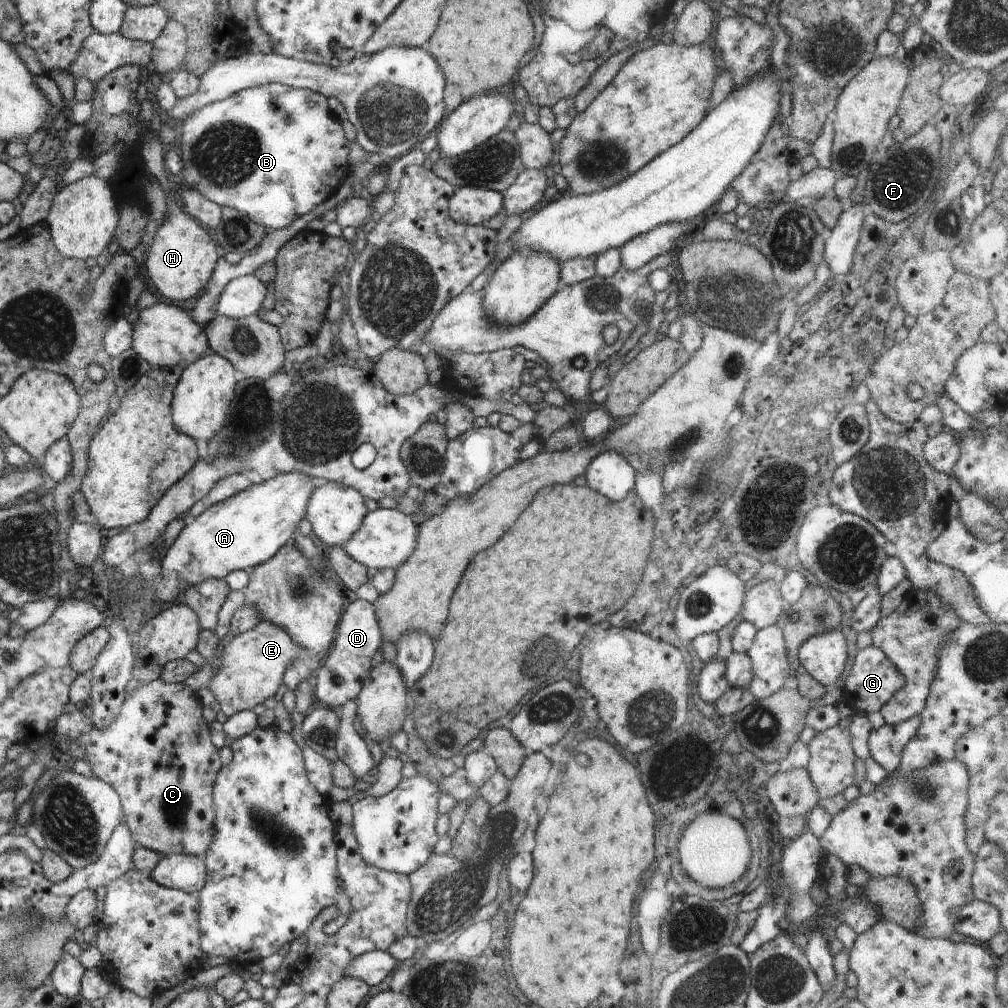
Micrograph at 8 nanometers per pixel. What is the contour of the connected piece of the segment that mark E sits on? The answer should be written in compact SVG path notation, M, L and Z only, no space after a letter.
M262 619L254 628L236 635L228 644L221 646L220 665L207 687L226 716L252 711L254 706L262 704L270 696L279 696L277 690L283 682L285 670L300 651L299 645L292 642L283 628Z

